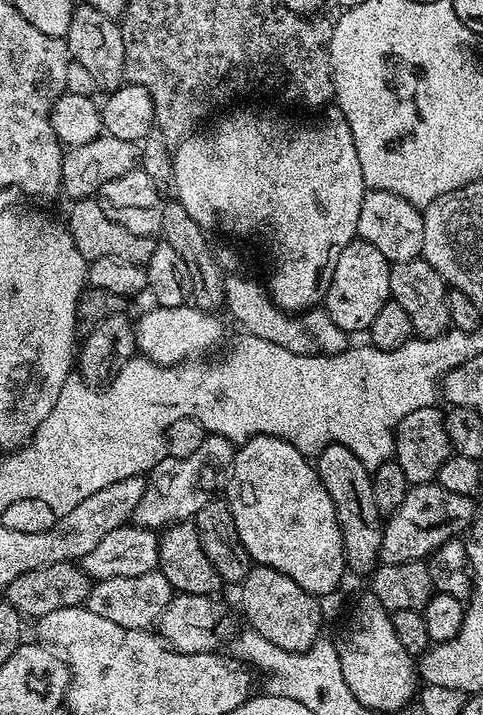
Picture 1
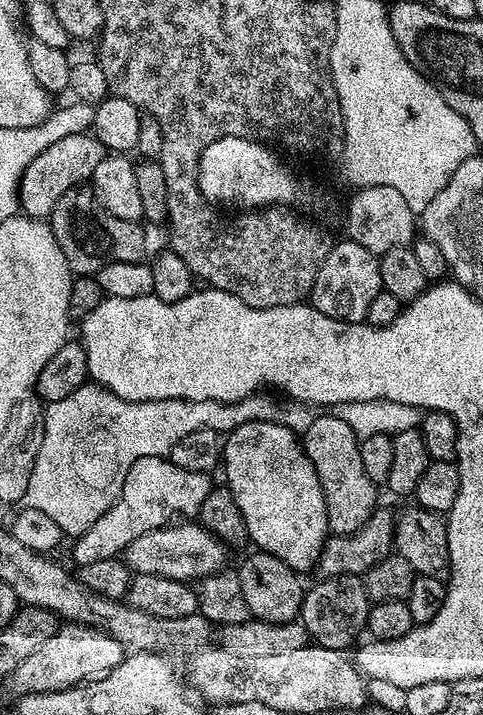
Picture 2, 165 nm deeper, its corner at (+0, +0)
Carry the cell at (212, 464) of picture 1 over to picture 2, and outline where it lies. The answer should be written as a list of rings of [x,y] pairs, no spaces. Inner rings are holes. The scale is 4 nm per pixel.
[[[147,456],[138,458],[122,482],[122,494],[110,506],[110,510],[99,513],[93,519],[90,530],[75,537],[72,556],[77,565],[90,562],[102,562],[102,558],[117,559],[134,538],[150,534],[165,524],[173,523],[177,518],[196,518],[200,515],[202,502],[206,494],[214,487],[213,477],[207,472],[182,470],[171,458]]]

